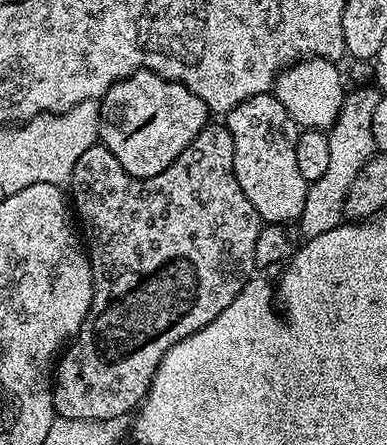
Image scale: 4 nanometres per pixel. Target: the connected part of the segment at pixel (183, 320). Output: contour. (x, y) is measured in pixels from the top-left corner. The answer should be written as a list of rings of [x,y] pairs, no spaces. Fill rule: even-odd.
[[[208,123],[205,128],[161,171],[152,177],[134,177],[117,163],[117,155],[109,151],[102,143],[96,143],[89,147],[77,159],[77,163],[71,172],[69,182],[69,197],[73,202],[74,212],[81,222],[82,232],[85,234],[85,241],[91,244],[89,256],[91,258],[91,281],[95,284],[93,299],[91,300],[91,310],[80,327],[78,335],[64,348],[54,370],[53,370],[53,392],[55,395],[55,412],[65,419],[117,419],[117,415],[126,413],[134,414],[139,406],[143,404],[143,399],[147,392],[151,390],[151,381],[155,378],[155,373],[159,365],[163,362],[163,356],[168,353],[177,343],[181,343],[189,335],[193,335],[199,329],[204,329],[237,295],[247,284],[252,276],[255,264],[255,248],[257,247],[257,235],[261,228],[261,222],[253,203],[245,199],[245,191],[241,191],[241,183],[237,183],[237,175],[233,171],[233,135],[229,135],[226,124]]]

